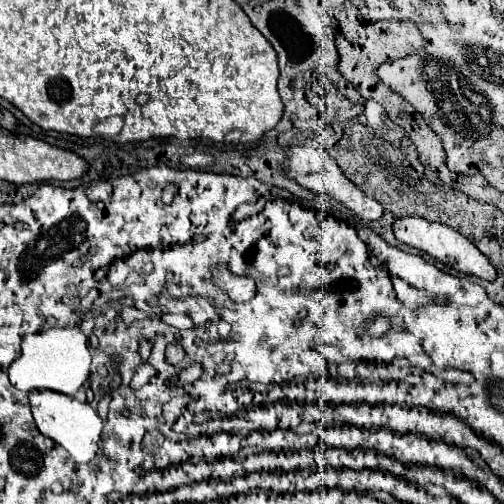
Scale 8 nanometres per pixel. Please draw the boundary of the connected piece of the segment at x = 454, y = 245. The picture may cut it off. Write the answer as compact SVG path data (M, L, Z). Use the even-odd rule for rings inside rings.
M402 218L402 220L396 220L394 222L394 236L402 242L402 244L408 244L408 246L414 246L426 254L430 254L432 258L436 258L438 262L458 270L458 272L464 272L464 274L472 274L472 276L478 276L482 280L496 280L496 268L490 264L490 260L480 254L480 250L476 250L476 246L472 246L472 242L468 242L468 238L464 238L460 232L444 226L444 224L436 224L436 222L428 222L424 218Z

